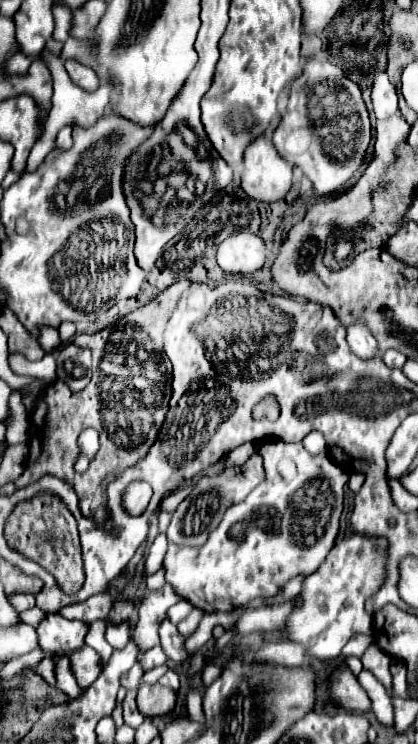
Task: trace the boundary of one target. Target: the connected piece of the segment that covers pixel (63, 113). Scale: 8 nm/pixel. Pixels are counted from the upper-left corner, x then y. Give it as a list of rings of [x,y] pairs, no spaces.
[[[44,48],[42,52],[40,52],[40,58],[44,60],[44,64],[50,68],[50,72],[52,72],[52,78],[54,78],[54,96],[52,96],[52,110],[50,110],[50,114],[48,114],[48,118],[46,118],[46,124],[44,124],[44,132],[42,132],[42,136],[38,138],[38,142],[36,142],[36,146],[32,148],[32,154],[30,154],[30,158],[28,158],[28,166],[26,166],[26,170],[36,170],[36,166],[40,166],[40,162],[46,158],[46,154],[48,154],[48,146],[52,146],[54,144],[54,140],[56,140],[56,134],[58,134],[58,130],[60,128],[64,128],[66,124],[72,124],[72,126],[92,126],[104,112],[106,112],[106,108],[113,102],[116,92],[115,86],[113,84],[104,84],[104,86],[100,86],[96,92],[86,92],[86,90],[82,90],[80,86],[76,86],[72,80],[70,80],[70,76],[68,76],[68,72],[66,72],[66,68],[64,68],[64,62],[62,62],[62,58],[58,58],[54,52],[50,52],[48,48]]]

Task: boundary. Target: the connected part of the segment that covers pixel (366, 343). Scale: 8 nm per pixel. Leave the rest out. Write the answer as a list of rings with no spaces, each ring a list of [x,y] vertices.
[[[354,322],[352,326],[348,326],[346,328],[346,340],[348,340],[352,352],[360,360],[372,360],[372,358],[382,356],[378,350],[378,342],[370,334],[370,330],[364,326],[364,322]]]

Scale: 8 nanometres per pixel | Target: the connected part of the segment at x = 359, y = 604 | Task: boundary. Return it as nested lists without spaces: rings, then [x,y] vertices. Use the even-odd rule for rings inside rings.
[[[350,534],[336,542],[326,562],[308,578],[304,578],[302,590],[296,596],[296,606],[280,628],[288,642],[302,644],[306,656],[326,660],[338,658],[346,642],[358,632],[372,632],[372,616],[364,610],[368,596],[378,592],[386,580],[388,540],[384,536]]]

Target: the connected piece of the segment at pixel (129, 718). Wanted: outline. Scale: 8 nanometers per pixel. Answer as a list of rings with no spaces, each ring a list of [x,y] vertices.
[[[128,692],[122,704],[124,704],[124,724],[138,728],[146,718],[140,714],[140,710],[136,706],[136,692]]]

